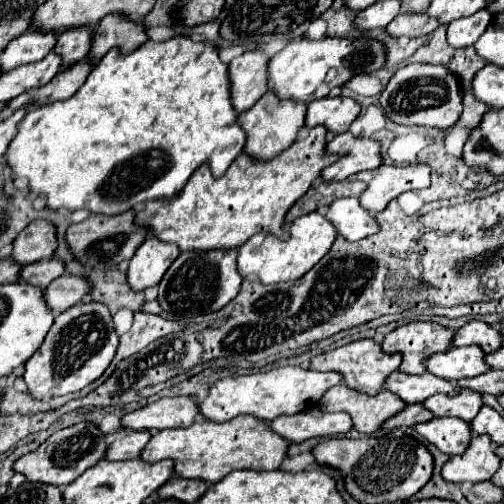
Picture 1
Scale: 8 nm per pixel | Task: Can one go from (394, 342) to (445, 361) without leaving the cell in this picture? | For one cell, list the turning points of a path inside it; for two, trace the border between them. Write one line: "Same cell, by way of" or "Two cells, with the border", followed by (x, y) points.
Two cells, with the border (426, 370), (425, 361), (428, 360), (430, 356), (436, 355), (440, 352), (445, 352), (448, 348), (453, 347)

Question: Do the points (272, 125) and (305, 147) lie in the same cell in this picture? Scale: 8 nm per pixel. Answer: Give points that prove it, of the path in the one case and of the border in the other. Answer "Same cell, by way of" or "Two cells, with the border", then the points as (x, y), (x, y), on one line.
Two cells, with the border (242, 153), (256, 162), (267, 162), (284, 152), (286, 148), (289, 148), (300, 135)

